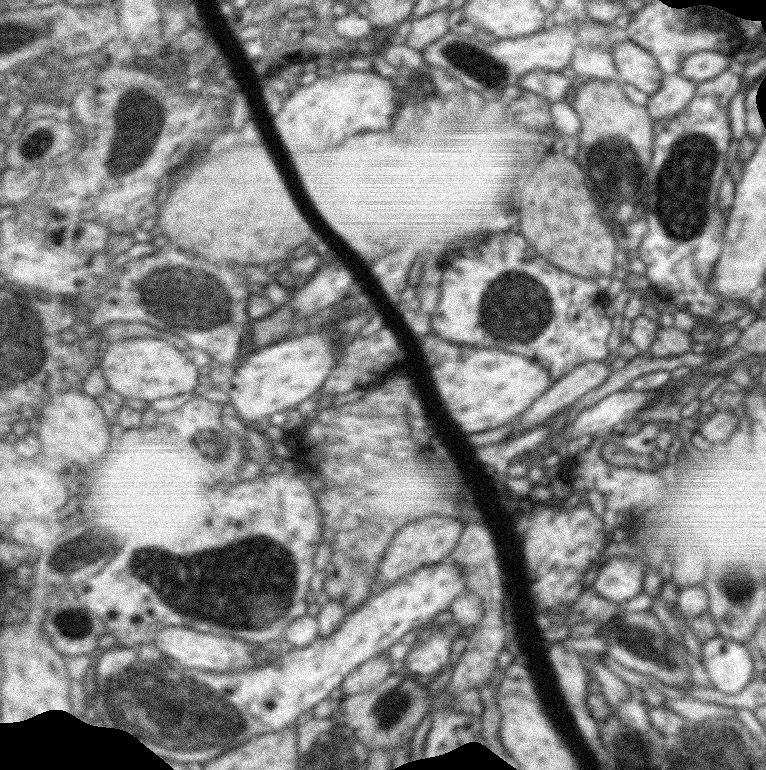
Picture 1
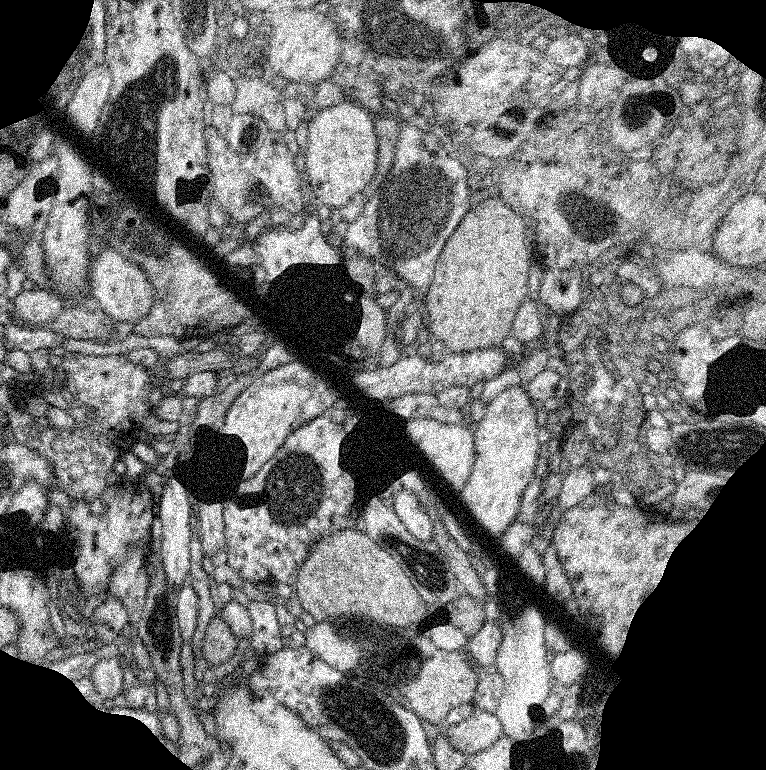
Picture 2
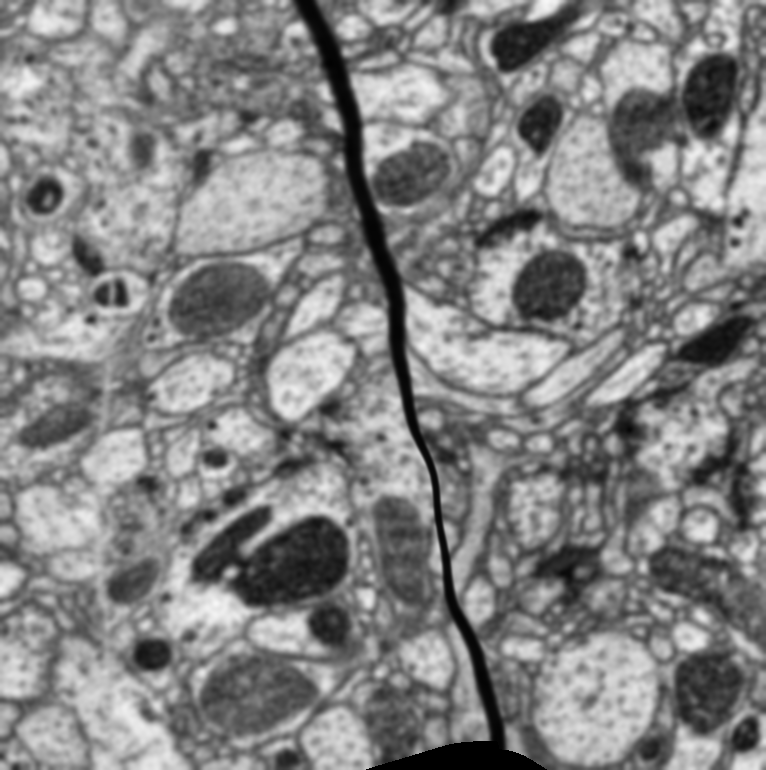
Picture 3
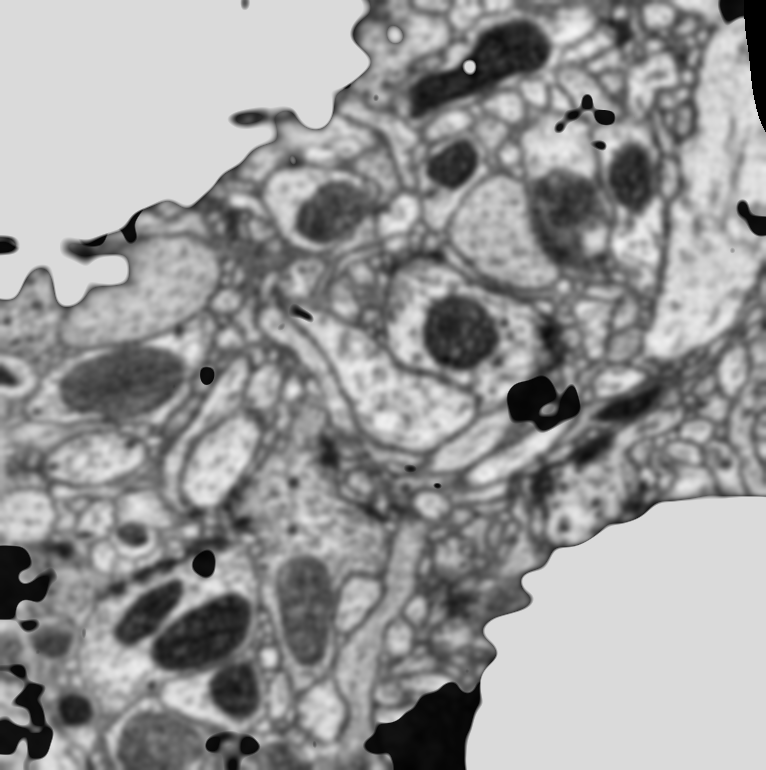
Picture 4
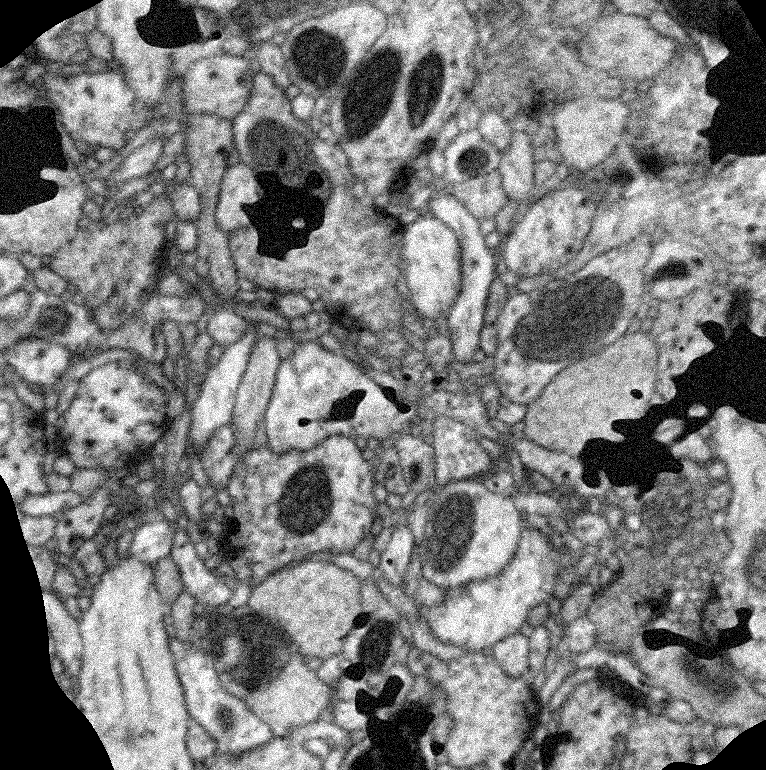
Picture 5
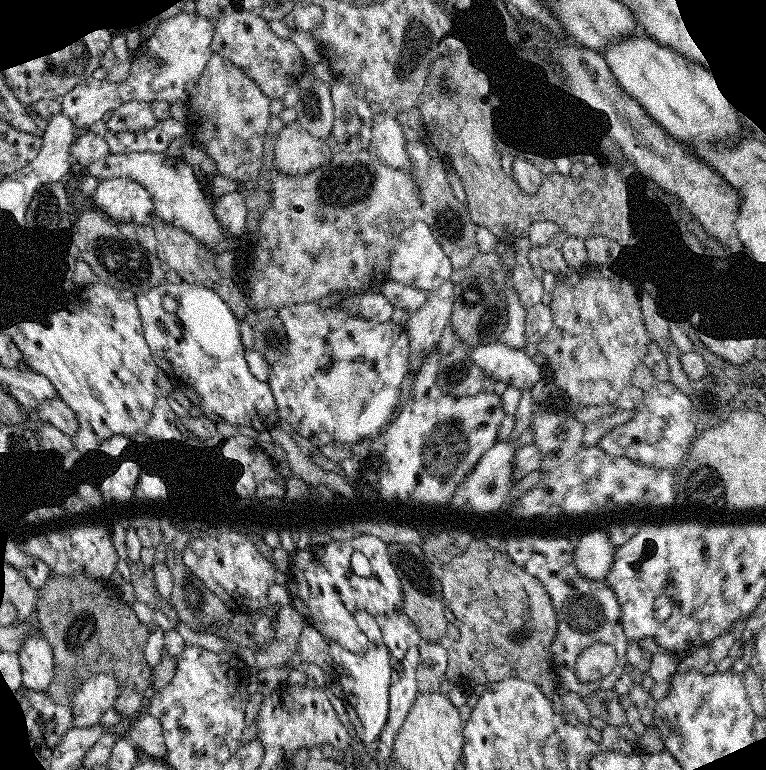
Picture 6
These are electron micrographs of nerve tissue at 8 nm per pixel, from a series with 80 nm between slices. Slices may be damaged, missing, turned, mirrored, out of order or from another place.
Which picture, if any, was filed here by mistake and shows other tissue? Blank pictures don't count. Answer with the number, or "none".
6

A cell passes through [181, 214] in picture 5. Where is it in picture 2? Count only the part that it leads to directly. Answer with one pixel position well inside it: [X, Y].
[39, 308]

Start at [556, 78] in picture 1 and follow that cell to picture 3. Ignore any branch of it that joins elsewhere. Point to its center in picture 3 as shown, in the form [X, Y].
[588, 47]

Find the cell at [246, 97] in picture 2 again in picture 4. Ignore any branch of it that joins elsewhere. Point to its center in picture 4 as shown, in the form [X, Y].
[95, 525]

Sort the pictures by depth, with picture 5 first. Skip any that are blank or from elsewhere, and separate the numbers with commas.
5, 4, 3, 2, 1

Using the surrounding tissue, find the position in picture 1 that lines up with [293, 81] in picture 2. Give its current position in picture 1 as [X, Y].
[106, 422]

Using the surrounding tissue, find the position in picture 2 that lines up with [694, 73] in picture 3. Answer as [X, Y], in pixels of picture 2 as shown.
[395, 726]

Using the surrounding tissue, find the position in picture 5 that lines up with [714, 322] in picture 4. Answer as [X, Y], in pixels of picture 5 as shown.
[98, 642]

